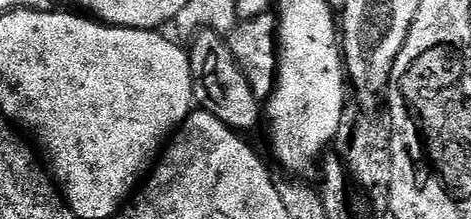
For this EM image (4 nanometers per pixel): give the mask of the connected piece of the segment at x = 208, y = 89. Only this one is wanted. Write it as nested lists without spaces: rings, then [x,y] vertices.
[[[199,30],[190,40],[191,76],[195,82],[195,101],[202,110],[213,113],[236,133],[248,133],[261,123],[261,100],[253,95],[253,89],[246,80],[230,52],[228,40],[216,31]]]

